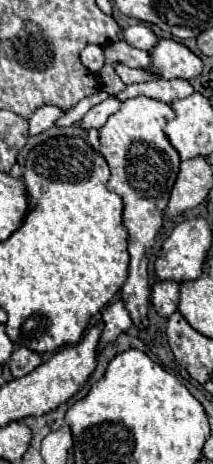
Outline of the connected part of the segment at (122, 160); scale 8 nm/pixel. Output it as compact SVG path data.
M136 96L122 102L122 108L100 128L100 154L106 158L112 172L108 190L124 198L124 226L130 234L130 270L126 284L122 286L122 300L126 302L126 310L136 326L146 324L150 300L146 272L148 254L162 226L162 212L180 170L180 156L172 148L168 136L164 136L164 124L168 124L172 116L176 116L176 112L172 112L170 104L148 96Z

